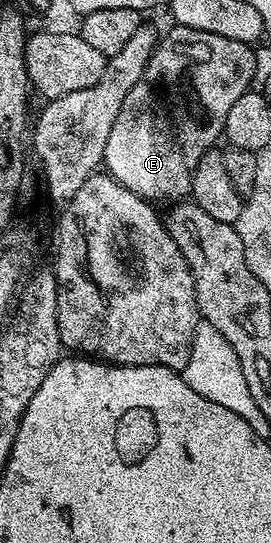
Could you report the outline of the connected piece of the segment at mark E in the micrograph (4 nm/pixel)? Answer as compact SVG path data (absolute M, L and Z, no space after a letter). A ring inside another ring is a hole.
M175 25L166 34L165 32L159 38L159 44L156 45L153 55L149 59L149 67L145 67L145 75L137 79L137 87L125 95L125 103L121 103L121 112L117 114L117 123L113 123L113 131L109 131L109 143L105 143L105 155L103 156L103 165L106 172L121 187L133 191L138 197L144 197L147 201L158 203L158 201L167 201L166 203L178 203L191 197L191 184L193 175L197 171L197 163L207 154L207 150L216 144L215 140L224 136L223 128L225 119L229 111L233 108L233 103L241 99L252 88L251 80L255 77L255 53L251 45L241 43L237 39L225 39L225 35L213 35L209 31L197 31L189 27Z

